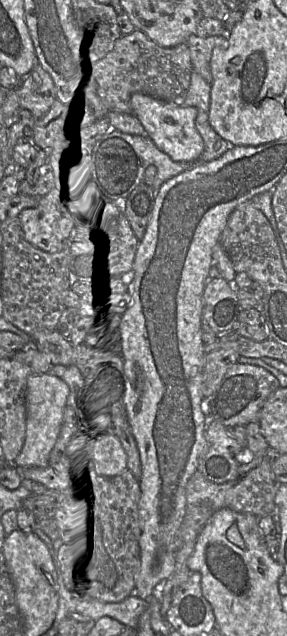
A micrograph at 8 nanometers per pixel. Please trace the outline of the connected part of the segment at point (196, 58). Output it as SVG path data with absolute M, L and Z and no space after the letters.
M224 28L223 35L203 38L193 34L186 41L194 71L199 73L209 84L212 83L211 58L214 48L227 49L229 36L230 34Z

